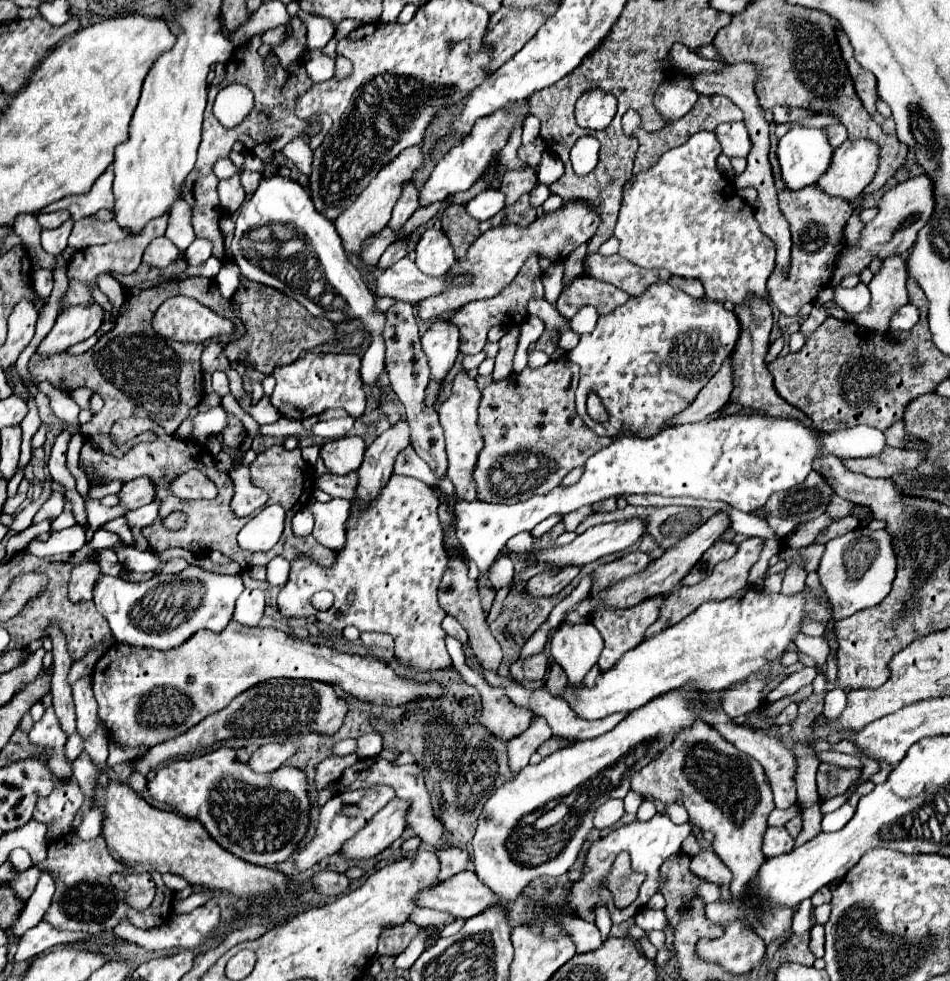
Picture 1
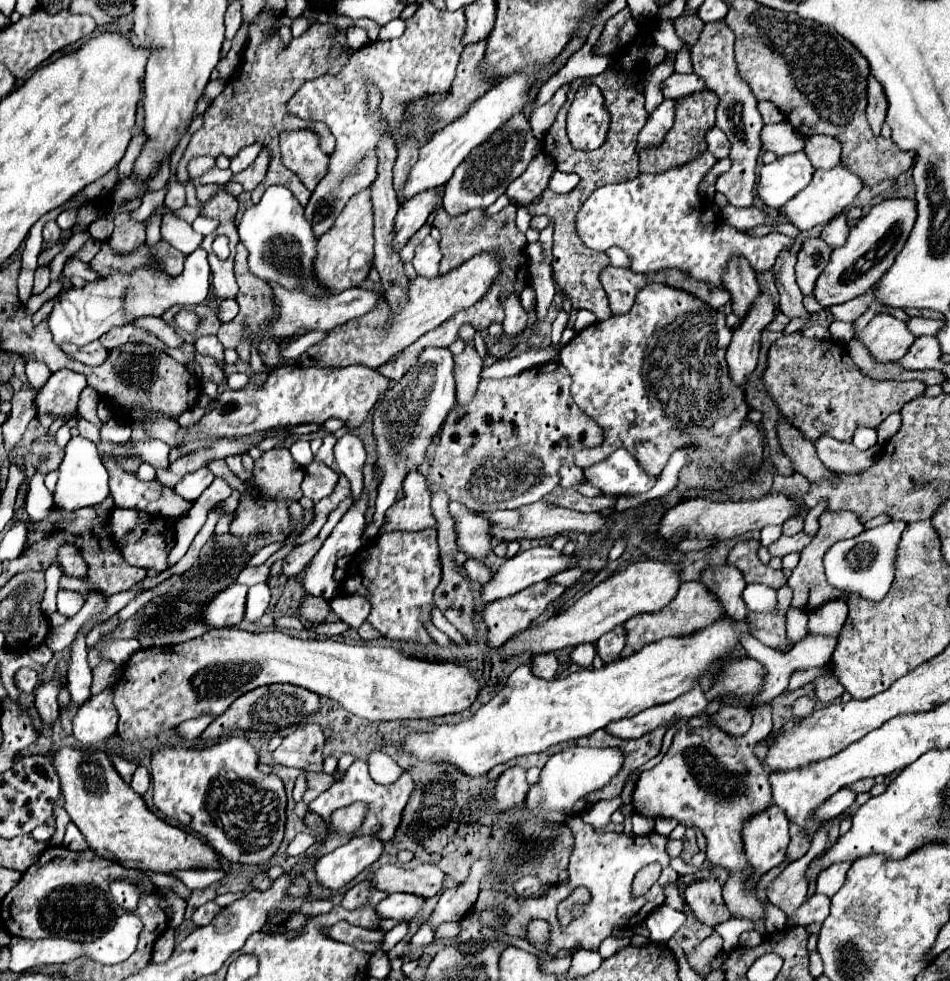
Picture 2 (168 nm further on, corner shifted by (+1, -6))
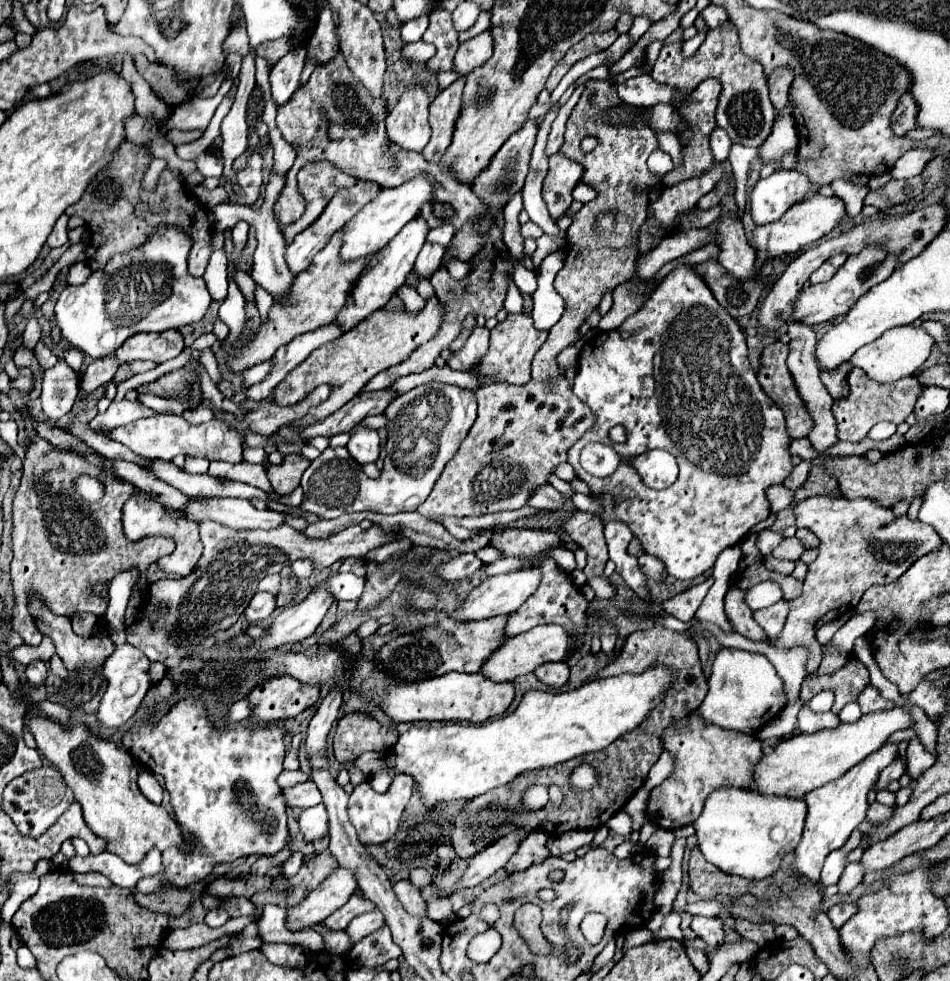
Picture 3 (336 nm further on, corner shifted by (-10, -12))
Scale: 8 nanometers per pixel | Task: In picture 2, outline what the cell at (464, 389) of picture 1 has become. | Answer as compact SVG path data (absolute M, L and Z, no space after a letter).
M466 341L466 347L460 355L454 355L454 377L456 377L456 397L458 403L468 403L472 393L476 393L476 385L480 381L480 371L484 367L484 359L478 355L472 341Z

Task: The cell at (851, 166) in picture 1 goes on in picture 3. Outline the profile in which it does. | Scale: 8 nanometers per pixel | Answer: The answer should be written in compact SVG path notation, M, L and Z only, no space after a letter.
M821 193L807 197L803 201L799 201L799 205L791 207L779 221L773 221L769 225L761 225L753 231L755 239L753 239L753 247L757 249L757 269L761 269L761 265L767 261L767 257L783 257L787 253L805 249L811 243L817 243L821 237L825 237L827 233L831 233L847 215L847 207L843 203L841 197L831 195L825 197Z

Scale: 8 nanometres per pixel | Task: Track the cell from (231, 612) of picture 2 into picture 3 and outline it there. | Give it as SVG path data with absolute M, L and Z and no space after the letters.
M255 593L249 607L245 609L245 619L247 621L263 621L275 611L275 595L271 593Z

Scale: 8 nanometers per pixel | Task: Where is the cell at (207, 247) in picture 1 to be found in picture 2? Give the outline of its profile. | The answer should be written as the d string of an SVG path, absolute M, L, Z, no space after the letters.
M196 249L186 257L184 271L178 277L164 273L156 261L146 263L132 273L114 271L106 279L90 281L84 287L68 289L58 295L58 301L52 307L48 317L50 333L58 345L74 343L88 345L108 333L112 327L130 325L140 317L164 315L166 309L174 305L198 305L206 299L210 287L210 267L204 249Z

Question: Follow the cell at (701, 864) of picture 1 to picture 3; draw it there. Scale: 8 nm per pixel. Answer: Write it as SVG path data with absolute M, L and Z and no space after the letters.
M695 915L691 929L705 939L705 943L709 947L717 947L723 943L725 931L723 931L723 921L719 917L703 917L703 915Z

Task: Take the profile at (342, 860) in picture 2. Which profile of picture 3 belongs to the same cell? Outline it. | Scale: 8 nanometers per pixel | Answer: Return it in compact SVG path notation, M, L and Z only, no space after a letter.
M335 867L335 871L329 873L299 905L289 907L287 929L299 931L325 921L333 911L347 903L357 887L355 871L347 867Z

